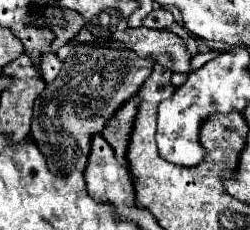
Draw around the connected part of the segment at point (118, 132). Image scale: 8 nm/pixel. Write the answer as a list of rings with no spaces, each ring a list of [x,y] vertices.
[[[138,95],[130,97],[128,101],[124,101],[116,109],[116,113],[106,121],[106,125],[102,129],[102,137],[114,149],[118,163],[128,171],[130,171],[130,163],[128,163],[126,151],[128,151],[128,143],[130,143],[130,137],[132,137],[132,131],[134,131],[138,107],[140,107],[140,97]]]

